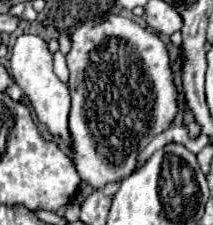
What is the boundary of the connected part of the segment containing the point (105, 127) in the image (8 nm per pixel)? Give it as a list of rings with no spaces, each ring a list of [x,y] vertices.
[[[105,16],[103,22],[87,22],[71,34],[73,48],[67,54],[67,66],[71,70],[71,112],[69,134],[73,140],[73,166],[79,176],[95,190],[111,182],[121,182],[137,170],[137,156],[157,134],[167,130],[177,112],[177,86],[169,62],[169,52],[163,40],[141,28],[137,22],[123,16]]]

